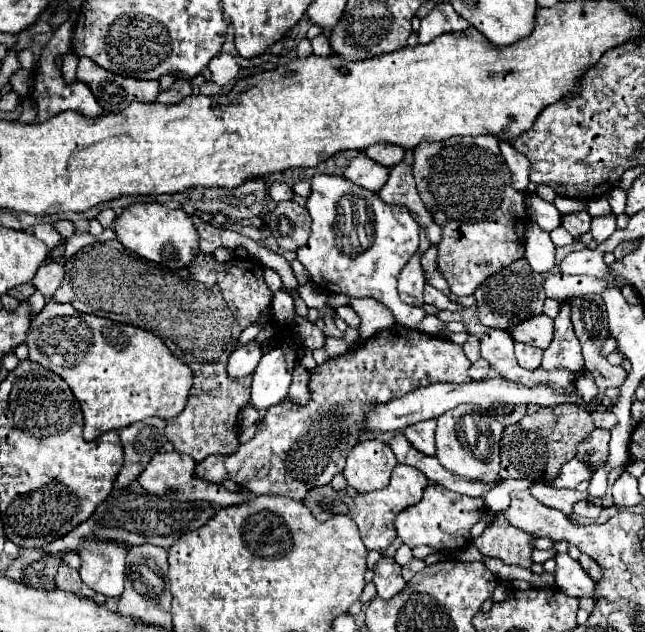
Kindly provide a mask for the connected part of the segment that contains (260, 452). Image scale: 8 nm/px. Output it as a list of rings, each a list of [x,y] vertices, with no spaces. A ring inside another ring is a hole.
[[[394,325],[366,339],[356,351],[318,365],[310,377],[312,399],[306,407],[294,413],[290,401],[284,399],[282,405],[266,411],[252,441],[238,447],[232,455],[208,455],[196,465],[194,473],[212,483],[232,479],[258,495],[302,499],[308,489],[328,485],[344,469],[346,455],[362,435],[358,433],[358,417],[362,417],[362,405],[366,401],[392,401],[438,381],[468,383],[468,369],[470,361],[462,345]]]

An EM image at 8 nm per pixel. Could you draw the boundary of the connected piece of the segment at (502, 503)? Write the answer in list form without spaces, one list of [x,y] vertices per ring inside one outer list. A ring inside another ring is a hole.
[[[527,479],[522,480],[502,480],[496,487],[492,487],[488,493],[482,495],[482,501],[490,513],[506,511],[510,505],[511,491],[524,491],[530,485]]]

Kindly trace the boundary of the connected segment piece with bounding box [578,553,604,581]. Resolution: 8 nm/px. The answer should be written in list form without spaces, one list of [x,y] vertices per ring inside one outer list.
[[[580,555],[580,559],[578,559],[578,563],[586,569],[586,573],[590,575],[590,577],[594,577],[594,581],[598,581],[602,575],[604,575],[604,571],[602,571],[602,567],[592,559],[592,557],[588,557],[588,555]]]

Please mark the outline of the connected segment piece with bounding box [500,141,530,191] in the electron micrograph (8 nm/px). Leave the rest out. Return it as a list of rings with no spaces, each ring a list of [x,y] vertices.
[[[502,141],[502,143],[500,143],[500,151],[502,151],[502,155],[504,155],[504,159],[506,159],[508,167],[510,167],[514,189],[526,191],[526,187],[528,187],[528,183],[530,183],[530,179],[528,179],[530,161],[528,161],[522,153],[518,153],[518,151],[512,147],[512,143],[508,143],[508,141]]]

